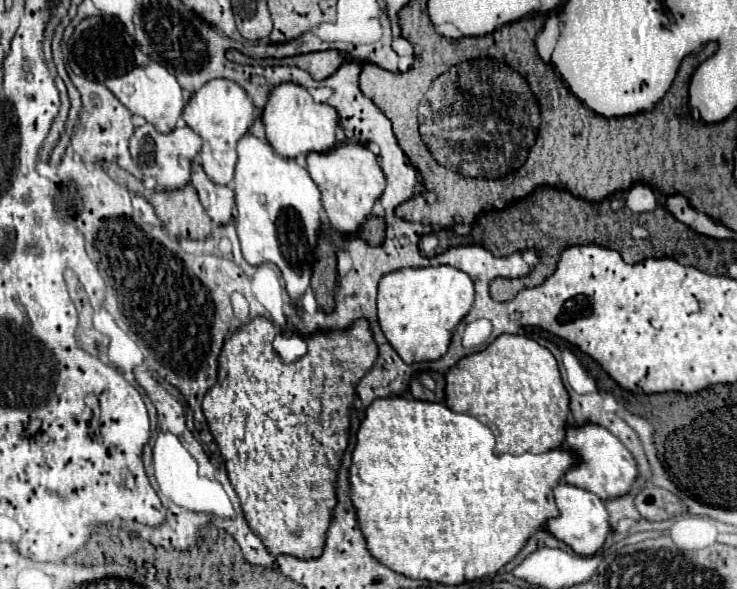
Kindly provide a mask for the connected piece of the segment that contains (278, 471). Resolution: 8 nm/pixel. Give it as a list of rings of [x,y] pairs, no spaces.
[[[262,316],[242,324],[226,338],[218,356],[218,384],[204,396],[204,416],[222,452],[228,478],[240,498],[244,518],[272,554],[316,558],[324,548],[330,514],[336,504],[334,482],[340,458],[348,446],[350,406],[356,384],[372,368],[378,346],[366,318],[358,318],[344,330],[316,330],[308,334],[308,354],[292,364],[282,364],[272,348],[278,326]]]

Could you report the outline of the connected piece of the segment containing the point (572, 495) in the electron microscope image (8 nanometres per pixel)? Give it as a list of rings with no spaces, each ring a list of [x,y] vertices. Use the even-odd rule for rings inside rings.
[[[560,482],[554,488],[554,498],[556,498],[556,506],[558,506],[560,516],[558,518],[550,518],[546,522],[548,532],[556,540],[568,544],[576,554],[582,554],[582,556],[594,554],[604,544],[604,540],[606,540],[606,536],[610,532],[608,512],[606,512],[604,502],[596,494],[592,494],[588,490],[582,490],[578,486],[566,484],[566,482]]]

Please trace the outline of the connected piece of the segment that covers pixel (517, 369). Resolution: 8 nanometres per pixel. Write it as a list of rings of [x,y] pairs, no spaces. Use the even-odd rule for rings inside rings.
[[[502,334],[482,352],[462,358],[446,374],[446,406],[484,422],[496,436],[498,454],[542,454],[562,446],[568,392],[548,348],[526,336]]]

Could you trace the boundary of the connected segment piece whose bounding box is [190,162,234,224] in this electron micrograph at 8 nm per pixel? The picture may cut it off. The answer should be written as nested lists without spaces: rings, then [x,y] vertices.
[[[192,162],[192,186],[200,194],[200,202],[206,208],[206,214],[214,220],[214,224],[228,224],[232,220],[234,192],[228,186],[214,184],[198,162]]]

